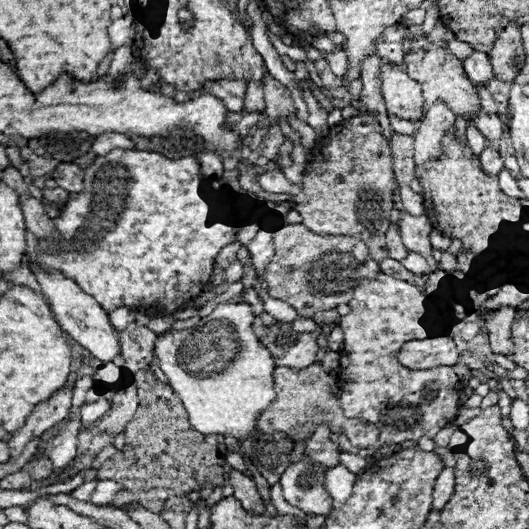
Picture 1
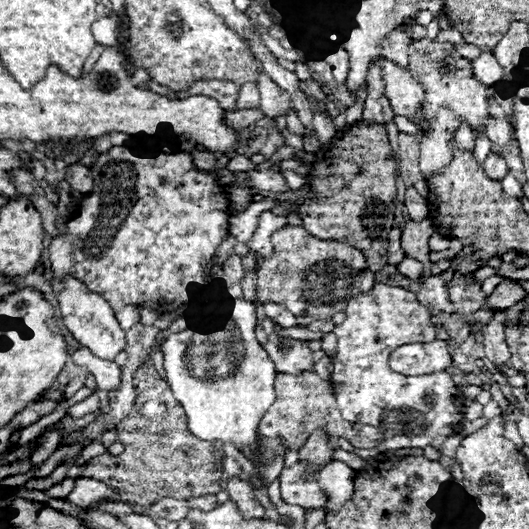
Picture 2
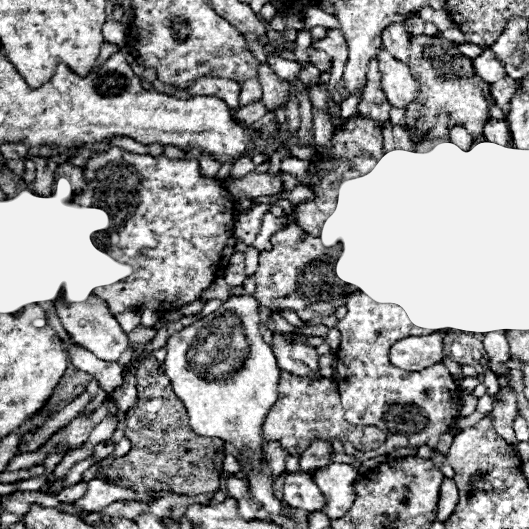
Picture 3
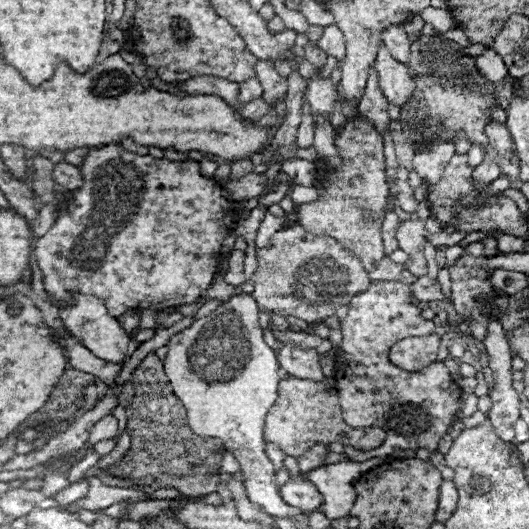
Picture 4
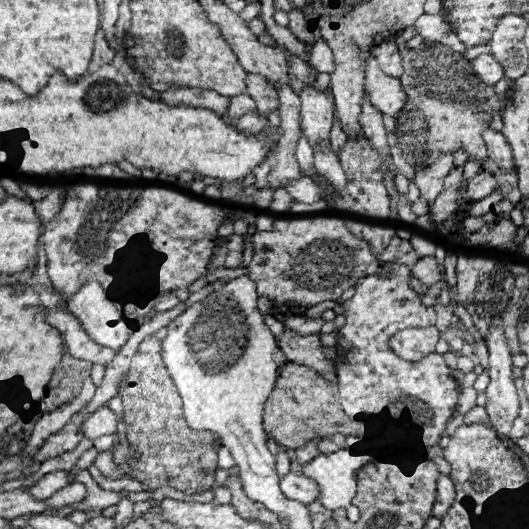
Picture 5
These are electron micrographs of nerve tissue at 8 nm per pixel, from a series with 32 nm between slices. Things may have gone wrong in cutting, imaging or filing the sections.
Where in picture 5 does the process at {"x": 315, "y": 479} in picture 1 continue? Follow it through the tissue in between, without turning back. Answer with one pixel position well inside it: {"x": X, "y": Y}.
{"x": 304, "y": 491}

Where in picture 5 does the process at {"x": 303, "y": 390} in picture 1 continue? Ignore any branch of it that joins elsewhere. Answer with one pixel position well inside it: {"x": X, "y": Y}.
{"x": 303, "y": 408}

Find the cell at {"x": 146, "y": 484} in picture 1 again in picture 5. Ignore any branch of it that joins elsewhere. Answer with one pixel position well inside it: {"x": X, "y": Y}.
{"x": 171, "y": 454}

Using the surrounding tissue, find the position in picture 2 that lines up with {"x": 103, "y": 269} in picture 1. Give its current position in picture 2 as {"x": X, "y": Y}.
{"x": 112, "y": 268}

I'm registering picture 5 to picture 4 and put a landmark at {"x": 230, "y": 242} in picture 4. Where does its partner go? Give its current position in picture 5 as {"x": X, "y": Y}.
{"x": 228, "y": 228}

